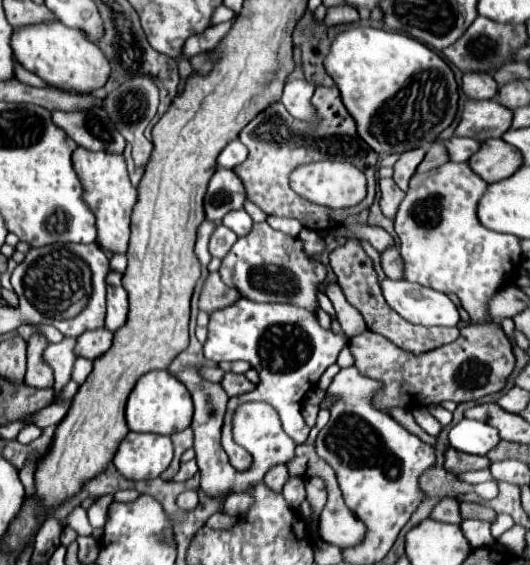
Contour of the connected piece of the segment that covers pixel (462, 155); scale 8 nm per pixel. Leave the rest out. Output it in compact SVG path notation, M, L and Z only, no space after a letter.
M454 136L454 138L446 140L444 146L446 146L448 156L450 156L452 162L468 162L470 156L474 152L478 152L480 142L476 142L474 138L458 138L458 136Z

